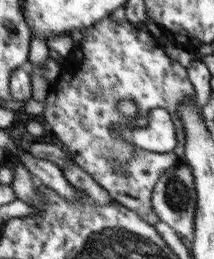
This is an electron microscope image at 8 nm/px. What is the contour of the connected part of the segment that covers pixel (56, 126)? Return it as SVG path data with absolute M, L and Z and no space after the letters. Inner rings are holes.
M108 16L81 32L82 42L75 42L71 52L61 61L62 71L46 97L42 119L62 142L72 162L90 174L112 200L155 225L159 221L152 205L156 181L166 168L185 161L186 135L177 106L184 99L194 97L195 88L184 63L167 55L142 24L135 25L126 19L115 23ZM121 100L134 101L140 118L128 118L120 113L117 104ZM153 108L165 108L174 121L177 145L170 153L138 148L112 133L112 127L124 124L128 128L146 126L147 115ZM114 167L124 167L128 176L116 176Z

